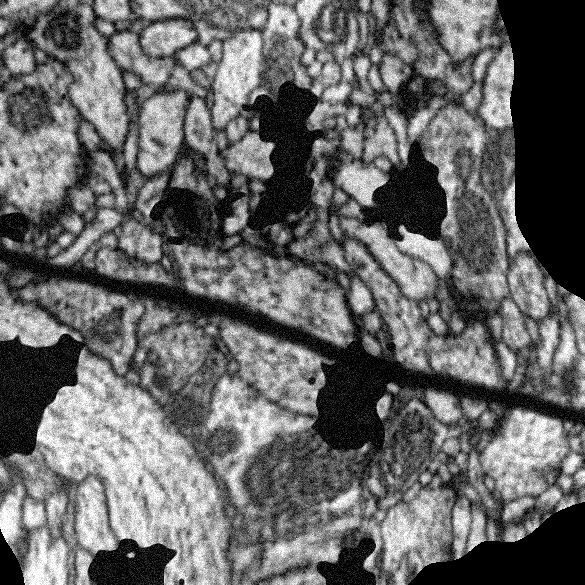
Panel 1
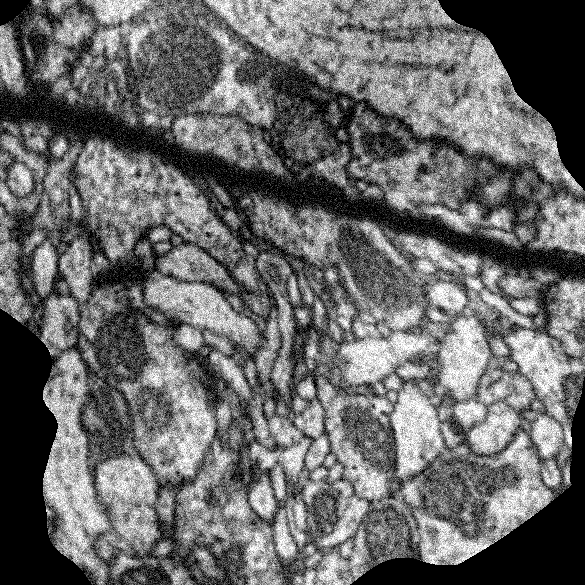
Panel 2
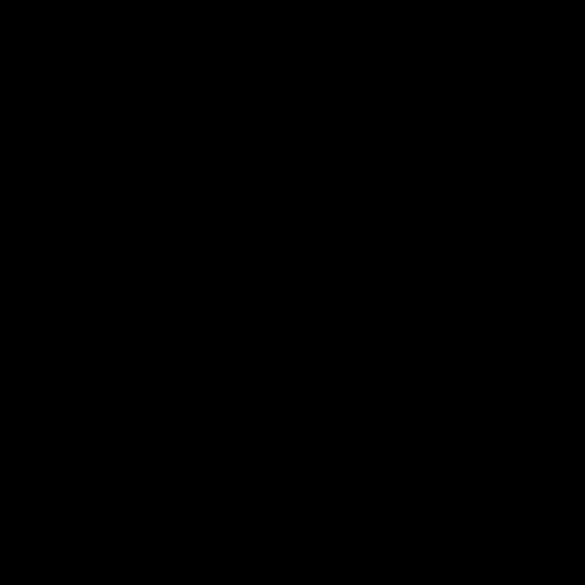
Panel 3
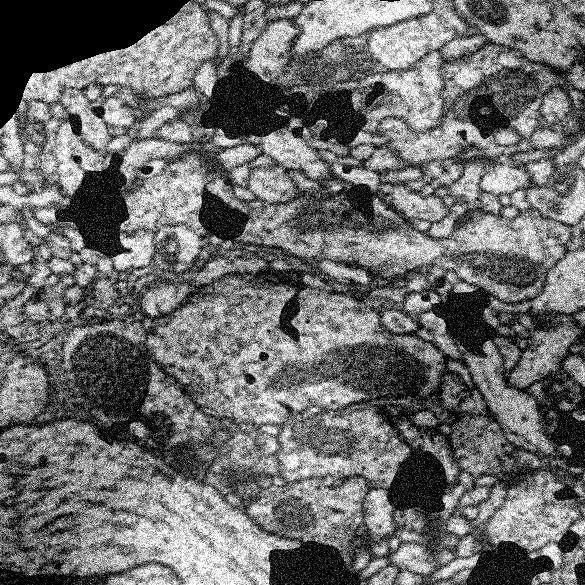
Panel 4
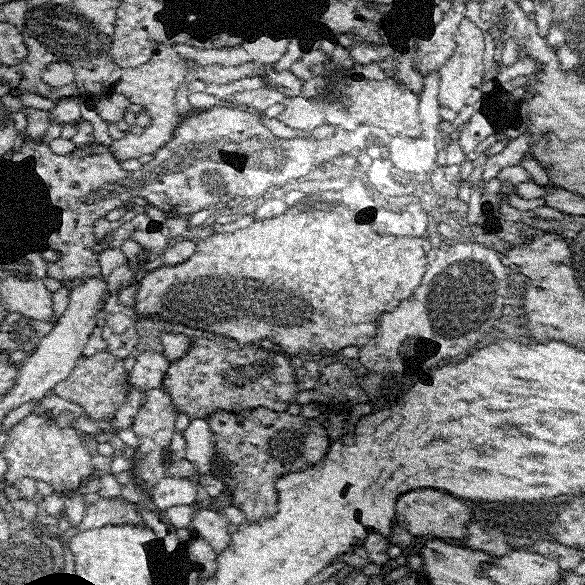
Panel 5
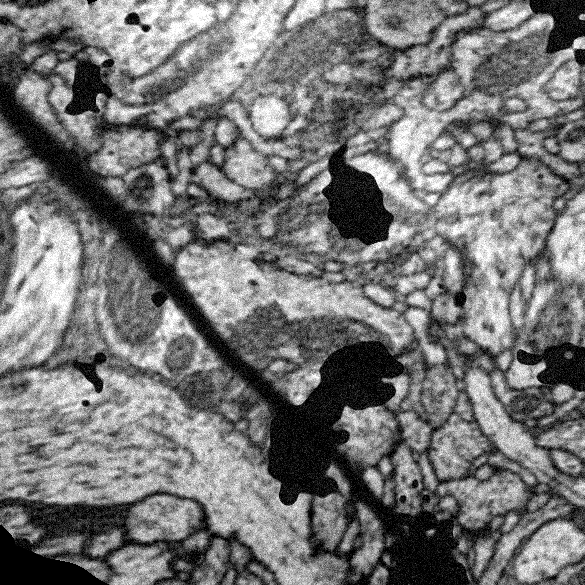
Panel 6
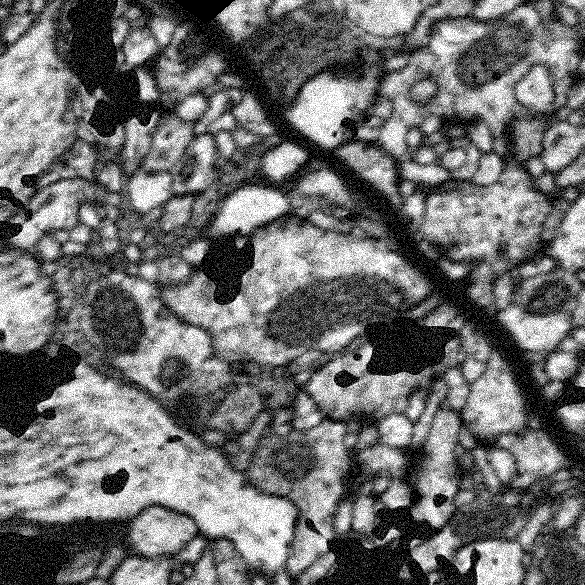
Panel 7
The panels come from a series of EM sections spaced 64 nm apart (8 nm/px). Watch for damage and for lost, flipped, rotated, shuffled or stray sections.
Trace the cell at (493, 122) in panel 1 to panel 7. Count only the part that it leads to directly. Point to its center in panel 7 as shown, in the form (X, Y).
(384, 1)

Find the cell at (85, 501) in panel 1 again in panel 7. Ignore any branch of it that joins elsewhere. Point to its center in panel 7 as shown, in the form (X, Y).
(157, 532)

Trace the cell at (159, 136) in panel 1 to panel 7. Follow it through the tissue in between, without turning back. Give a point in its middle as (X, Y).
(538, 317)

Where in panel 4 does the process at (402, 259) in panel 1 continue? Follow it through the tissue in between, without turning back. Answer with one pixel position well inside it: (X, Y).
(270, 185)

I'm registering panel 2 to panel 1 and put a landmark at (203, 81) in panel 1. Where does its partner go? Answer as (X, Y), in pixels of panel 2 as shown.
(445, 400)

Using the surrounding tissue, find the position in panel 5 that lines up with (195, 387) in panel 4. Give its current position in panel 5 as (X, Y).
(378, 317)

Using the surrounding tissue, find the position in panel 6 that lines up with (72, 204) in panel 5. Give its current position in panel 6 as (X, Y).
(489, 232)

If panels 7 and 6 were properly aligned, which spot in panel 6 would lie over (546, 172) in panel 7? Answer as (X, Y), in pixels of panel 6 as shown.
(564, 155)

